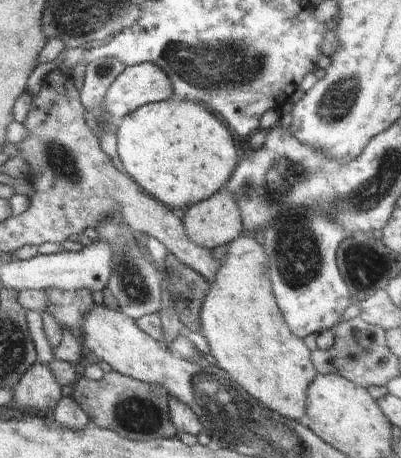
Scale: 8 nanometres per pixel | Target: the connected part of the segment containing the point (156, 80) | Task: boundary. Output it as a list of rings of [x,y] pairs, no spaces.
[[[154,63],[126,67],[108,87],[105,96],[107,111],[118,122],[138,107],[174,99],[172,81]]]

